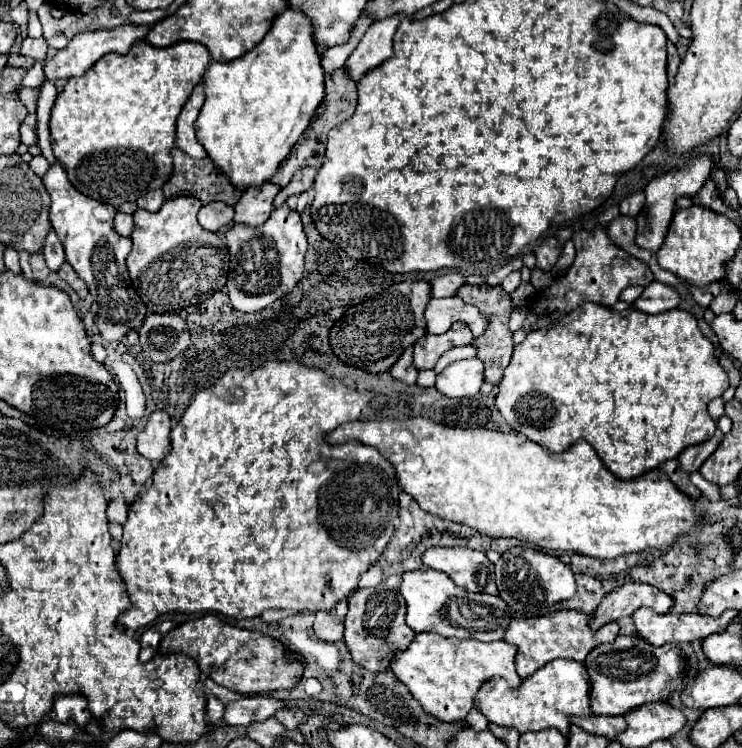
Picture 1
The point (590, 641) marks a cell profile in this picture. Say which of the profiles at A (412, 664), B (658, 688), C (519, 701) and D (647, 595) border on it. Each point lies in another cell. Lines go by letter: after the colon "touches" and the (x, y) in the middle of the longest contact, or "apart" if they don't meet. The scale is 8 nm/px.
A: touches (515, 658)
B: touches (598, 646)
C: touches (550, 662)
D: touches (606, 624)

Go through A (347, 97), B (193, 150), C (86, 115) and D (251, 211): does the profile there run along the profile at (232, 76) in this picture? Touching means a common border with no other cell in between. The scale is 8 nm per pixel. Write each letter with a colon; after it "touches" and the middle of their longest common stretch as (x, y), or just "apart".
A: touches (320, 102)
B: touches (196, 120)
C: touches (204, 70)
D: touches (255, 186)

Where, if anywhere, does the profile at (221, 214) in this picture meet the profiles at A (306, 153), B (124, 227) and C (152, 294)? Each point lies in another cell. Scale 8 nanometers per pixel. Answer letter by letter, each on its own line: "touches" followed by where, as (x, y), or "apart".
A: apart
B: apart
C: touches (201, 225)

